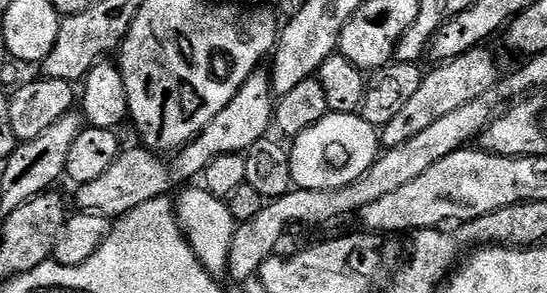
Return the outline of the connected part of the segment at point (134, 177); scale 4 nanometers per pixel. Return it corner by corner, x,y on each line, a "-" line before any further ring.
255,71
240,86
232,102
228,102
228,106
224,106
224,110
220,110
216,118
212,118
212,122
208,122
208,126
204,126
204,130
189,144
177,149
167,159
171,159
167,164
162,161
165,159
159,153
145,146
123,147
112,166
104,170
104,174
92,178
87,184
77,185
77,207
83,212
97,212
107,218
121,218
144,202
173,193
179,186
189,185
193,181
190,179
193,176
201,177
220,154
245,154
256,142
267,139
269,132
266,131
271,131
272,128
275,103
276,97
270,86
269,71

